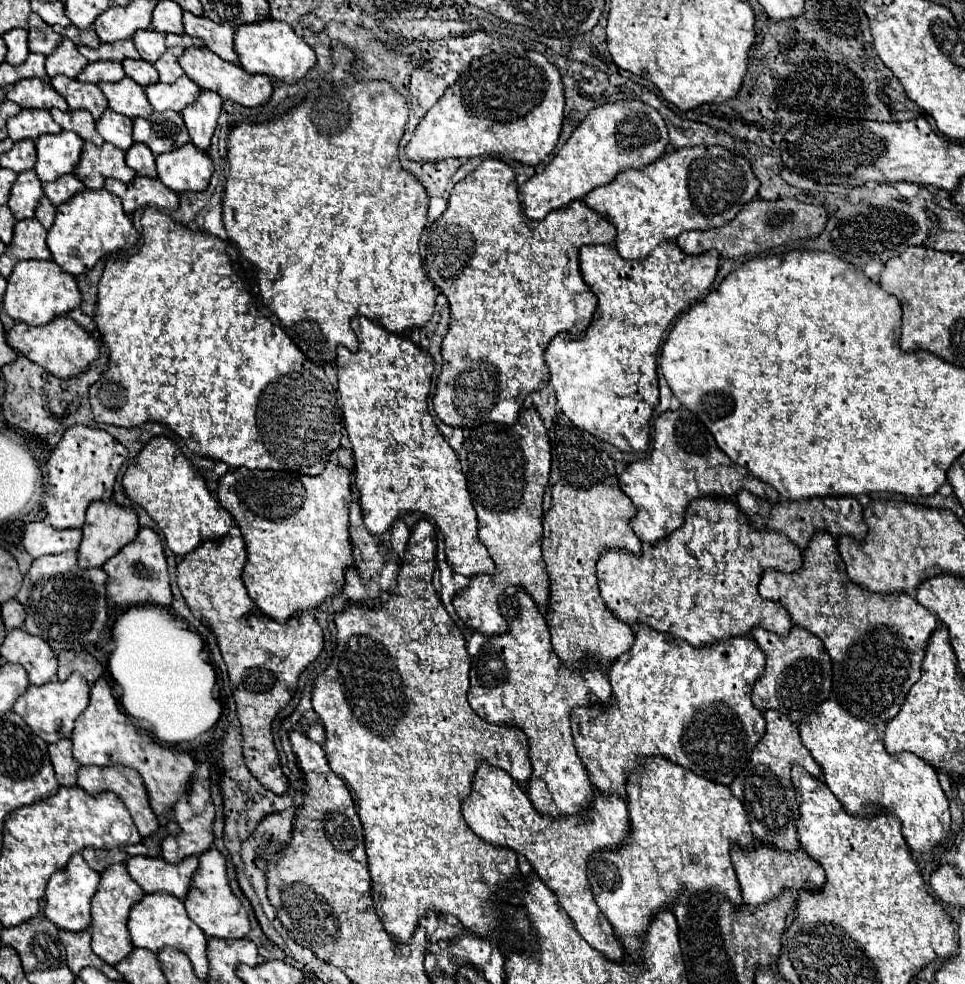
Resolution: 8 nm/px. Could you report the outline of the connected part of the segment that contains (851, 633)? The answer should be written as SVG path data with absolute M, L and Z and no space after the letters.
M817 533L805 549L803 569L791 575L765 571L759 583L759 595L763 599L777 601L789 613L793 625L807 629L817 635L831 661L833 661L833 691L831 699L843 705L853 717L859 717L871 725L887 725L905 703L905 695L919 681L923 651L927 647L929 637L937 629L937 617L929 613L929 609L921 607L911 595L905 593L889 593L889 595L873 595L853 583L849 583L845 563L837 551L837 541L831 535Z

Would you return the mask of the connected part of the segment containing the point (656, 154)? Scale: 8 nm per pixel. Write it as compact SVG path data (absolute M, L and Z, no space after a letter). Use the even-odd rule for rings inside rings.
M643 101L601 105L581 121L543 173L531 177L523 187L519 187L521 209L529 219L541 221L551 211L563 209L569 203L583 199L593 189L609 185L625 169L651 165L665 153L667 143L669 135L663 117Z

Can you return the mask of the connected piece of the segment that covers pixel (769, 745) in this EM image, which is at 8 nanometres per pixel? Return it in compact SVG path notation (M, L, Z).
M767 711L765 721L767 721L765 737L757 743L757 747L751 753L749 763L743 767L743 771L737 775L737 779L729 787L747 811L755 841L771 849L793 853L793 851L799 851L799 839L797 839L799 805L793 793L791 767L803 765L813 777L821 777L823 771L817 765L817 761L811 759L811 753L801 743L795 723L791 723L779 711Z

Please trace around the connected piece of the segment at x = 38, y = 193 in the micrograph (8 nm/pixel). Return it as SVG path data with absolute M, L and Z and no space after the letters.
M25 171L17 175L17 181L9 195L9 209L17 221L35 215L35 207L43 197L43 185L35 171Z

